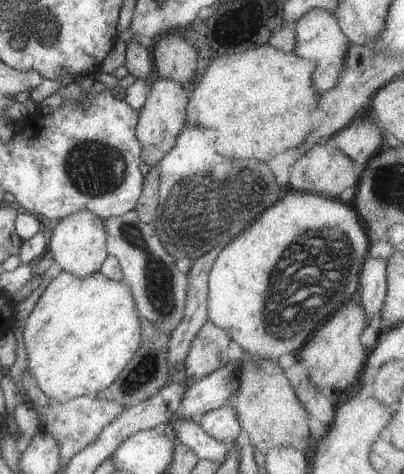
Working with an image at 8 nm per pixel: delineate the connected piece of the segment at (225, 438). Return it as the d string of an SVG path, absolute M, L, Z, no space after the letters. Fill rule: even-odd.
M232 405L204 413L197 420L200 428L202 428L206 434L226 444L236 444L236 438L238 438L242 431L240 420L238 420L236 410L234 410Z

